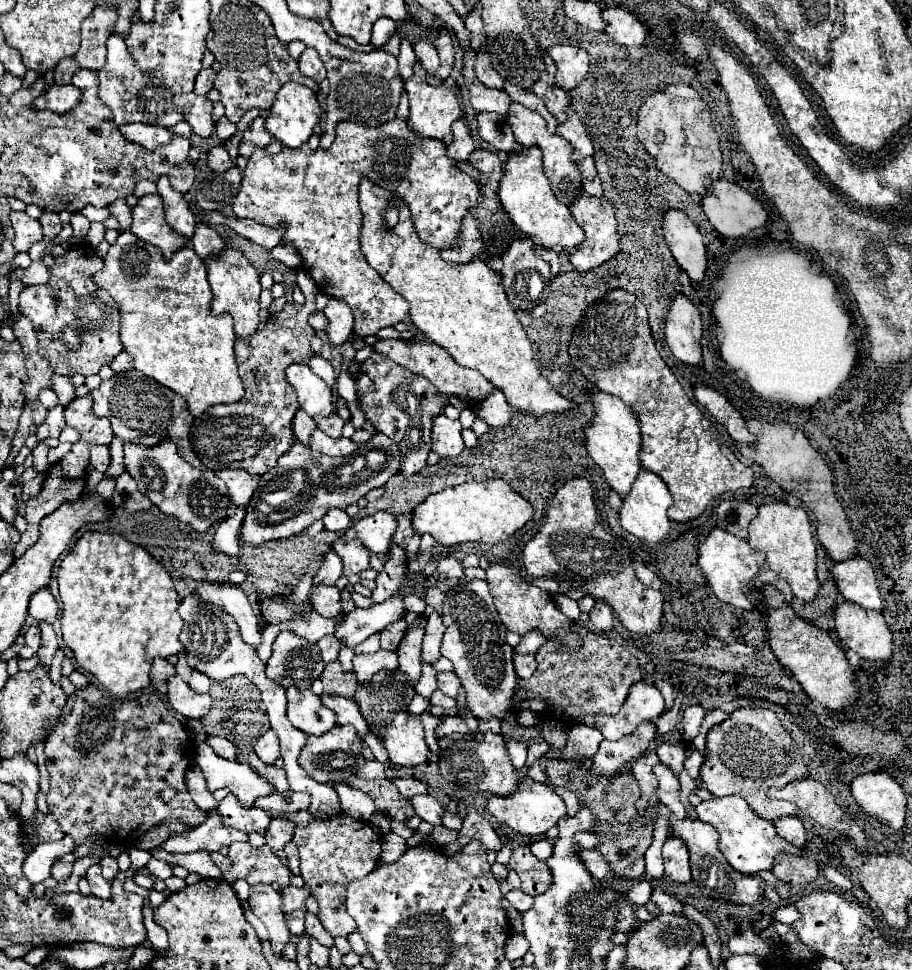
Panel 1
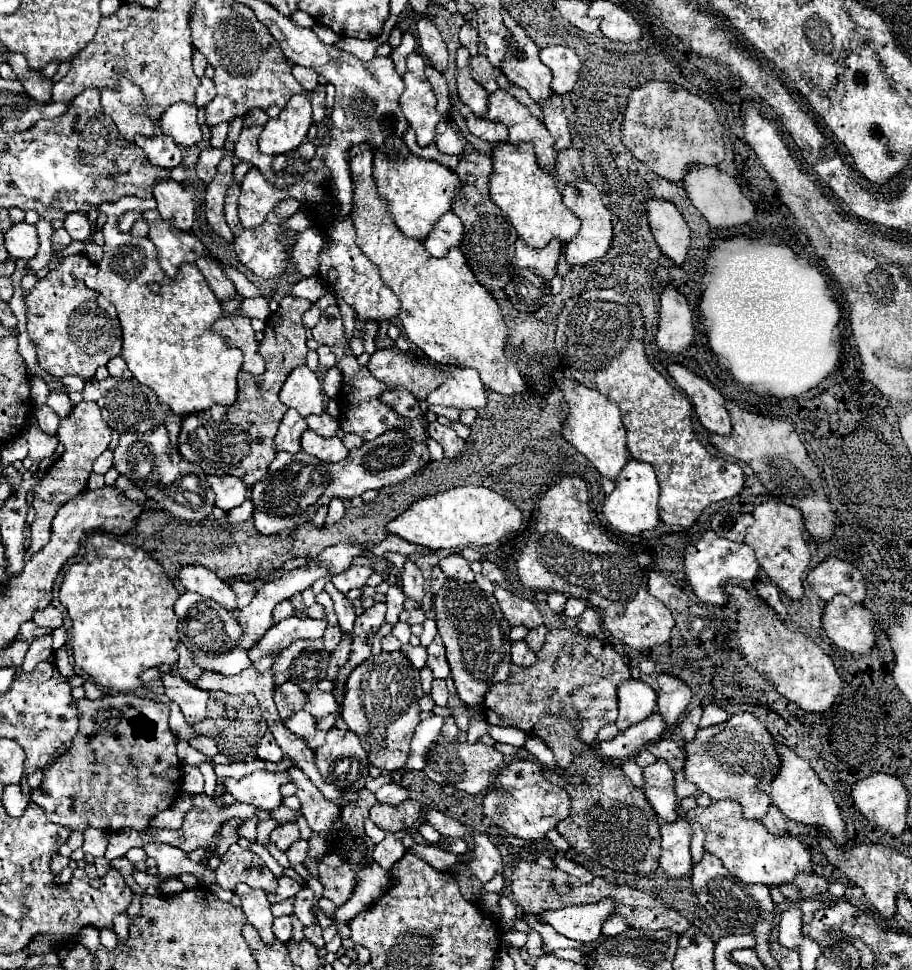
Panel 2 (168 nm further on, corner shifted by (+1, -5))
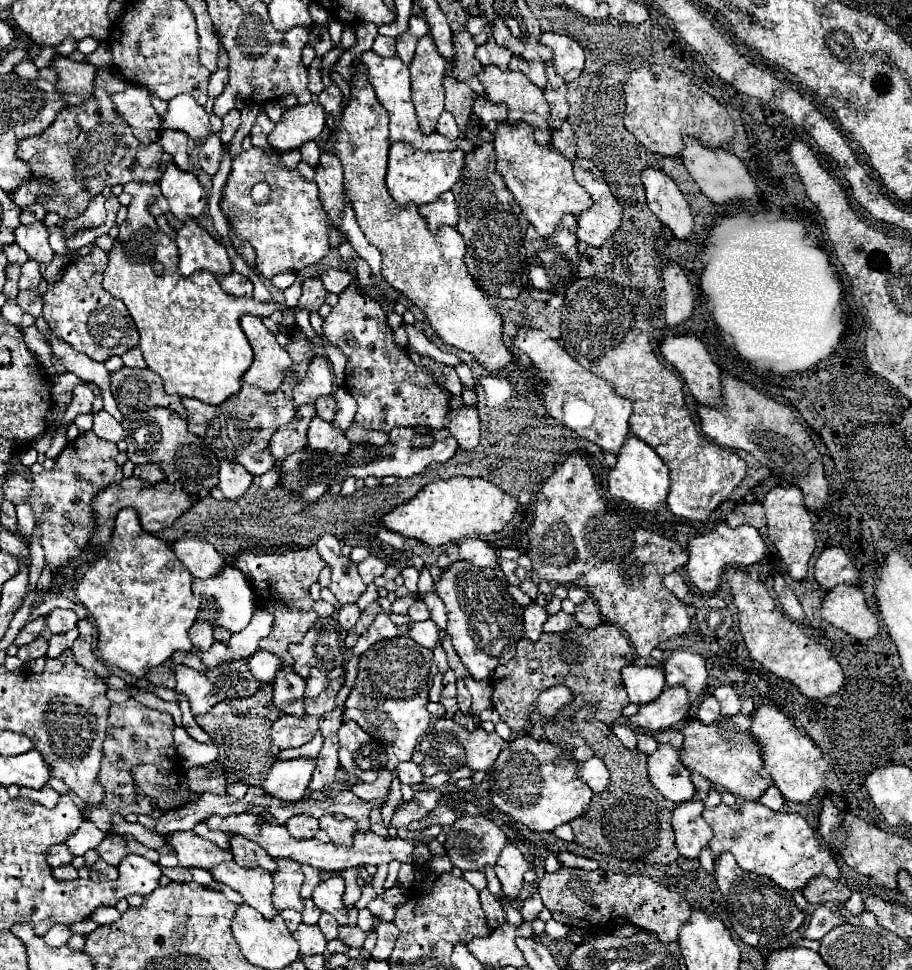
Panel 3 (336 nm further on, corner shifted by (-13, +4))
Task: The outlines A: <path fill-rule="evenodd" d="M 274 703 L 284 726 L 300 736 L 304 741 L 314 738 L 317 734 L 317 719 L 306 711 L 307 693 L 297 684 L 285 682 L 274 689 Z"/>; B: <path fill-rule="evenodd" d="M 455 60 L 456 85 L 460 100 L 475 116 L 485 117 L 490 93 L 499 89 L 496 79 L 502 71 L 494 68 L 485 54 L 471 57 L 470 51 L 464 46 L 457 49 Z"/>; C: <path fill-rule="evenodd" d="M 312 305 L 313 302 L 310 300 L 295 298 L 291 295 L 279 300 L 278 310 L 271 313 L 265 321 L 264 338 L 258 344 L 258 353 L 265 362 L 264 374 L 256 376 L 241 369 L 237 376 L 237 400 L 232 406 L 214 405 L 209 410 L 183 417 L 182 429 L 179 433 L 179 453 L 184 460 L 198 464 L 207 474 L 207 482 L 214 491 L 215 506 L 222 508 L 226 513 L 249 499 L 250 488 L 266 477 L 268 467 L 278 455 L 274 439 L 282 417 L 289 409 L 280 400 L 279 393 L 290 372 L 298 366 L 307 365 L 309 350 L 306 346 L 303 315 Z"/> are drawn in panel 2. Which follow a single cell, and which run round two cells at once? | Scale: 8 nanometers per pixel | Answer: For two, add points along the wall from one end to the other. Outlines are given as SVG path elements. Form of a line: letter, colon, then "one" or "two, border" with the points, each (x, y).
A: one
B: two, border (471, 57), (468, 60), (471, 77), (489, 93)
C: two, border (207, 475), (235, 475), (249, 488)

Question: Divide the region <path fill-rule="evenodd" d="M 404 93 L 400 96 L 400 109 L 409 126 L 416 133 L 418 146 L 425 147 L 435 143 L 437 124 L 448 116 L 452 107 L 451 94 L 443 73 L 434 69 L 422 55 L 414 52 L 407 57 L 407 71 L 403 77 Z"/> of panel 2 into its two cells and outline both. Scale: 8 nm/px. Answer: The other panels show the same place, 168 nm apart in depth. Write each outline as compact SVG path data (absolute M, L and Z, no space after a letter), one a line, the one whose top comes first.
M416 52L407 57L404 93L399 101L400 109L416 133L416 142L420 147L435 143L437 124L445 117L436 108L436 95L425 75L426 65L426 59Z
M428 64L425 68L425 75L428 82L430 82L430 85L432 85L434 95L436 95L436 108L438 109L438 112L443 114L445 117L448 116L452 107L451 94L443 73L438 72L438 70Z

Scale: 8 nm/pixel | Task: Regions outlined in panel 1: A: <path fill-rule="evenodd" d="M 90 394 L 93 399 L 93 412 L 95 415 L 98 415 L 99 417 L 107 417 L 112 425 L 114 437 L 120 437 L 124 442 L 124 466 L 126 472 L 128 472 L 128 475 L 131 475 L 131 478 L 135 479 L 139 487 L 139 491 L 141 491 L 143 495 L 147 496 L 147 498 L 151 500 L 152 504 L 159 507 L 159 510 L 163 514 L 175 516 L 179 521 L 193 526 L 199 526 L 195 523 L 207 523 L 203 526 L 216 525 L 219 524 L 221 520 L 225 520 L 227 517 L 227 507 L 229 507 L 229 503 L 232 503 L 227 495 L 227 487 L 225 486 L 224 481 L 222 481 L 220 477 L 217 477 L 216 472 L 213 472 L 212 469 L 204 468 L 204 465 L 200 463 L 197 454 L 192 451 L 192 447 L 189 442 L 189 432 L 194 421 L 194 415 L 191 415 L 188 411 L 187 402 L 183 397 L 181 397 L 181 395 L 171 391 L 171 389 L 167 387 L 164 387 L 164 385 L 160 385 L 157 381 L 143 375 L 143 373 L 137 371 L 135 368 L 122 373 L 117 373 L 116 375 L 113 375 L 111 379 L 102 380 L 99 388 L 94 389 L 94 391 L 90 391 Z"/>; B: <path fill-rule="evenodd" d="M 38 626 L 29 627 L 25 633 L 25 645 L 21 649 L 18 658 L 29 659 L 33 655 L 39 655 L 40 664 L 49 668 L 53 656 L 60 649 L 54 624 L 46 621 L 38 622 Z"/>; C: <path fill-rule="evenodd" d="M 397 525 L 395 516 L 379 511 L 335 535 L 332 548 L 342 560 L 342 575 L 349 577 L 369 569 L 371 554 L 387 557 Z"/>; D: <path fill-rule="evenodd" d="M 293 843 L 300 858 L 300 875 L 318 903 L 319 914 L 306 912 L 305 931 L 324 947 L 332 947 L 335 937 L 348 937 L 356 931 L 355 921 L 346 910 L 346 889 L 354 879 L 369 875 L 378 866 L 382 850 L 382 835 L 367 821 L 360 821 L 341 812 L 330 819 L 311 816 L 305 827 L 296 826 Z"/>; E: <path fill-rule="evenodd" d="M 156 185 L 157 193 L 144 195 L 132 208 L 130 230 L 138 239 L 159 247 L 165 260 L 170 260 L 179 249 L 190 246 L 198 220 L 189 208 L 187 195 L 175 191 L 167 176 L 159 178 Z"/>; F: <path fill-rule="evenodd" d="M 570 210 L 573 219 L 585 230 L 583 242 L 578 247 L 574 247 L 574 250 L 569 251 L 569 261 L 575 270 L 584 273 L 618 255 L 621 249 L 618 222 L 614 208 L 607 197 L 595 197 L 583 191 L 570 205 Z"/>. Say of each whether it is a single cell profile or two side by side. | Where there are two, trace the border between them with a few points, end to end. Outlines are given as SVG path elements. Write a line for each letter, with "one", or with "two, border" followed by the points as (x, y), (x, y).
A: two, border (124, 442), (151, 446), (169, 438), (186, 462), (204, 469)
B: two, border (38, 625), (41, 641), (36, 653)
C: two, border (341, 534), (347, 541), (357, 540), (371, 553)
D: two, border (318, 915), (324, 929), (334, 937)
E: two, border (156, 193), (163, 203), (166, 222), (177, 232), (189, 239)
F: one

